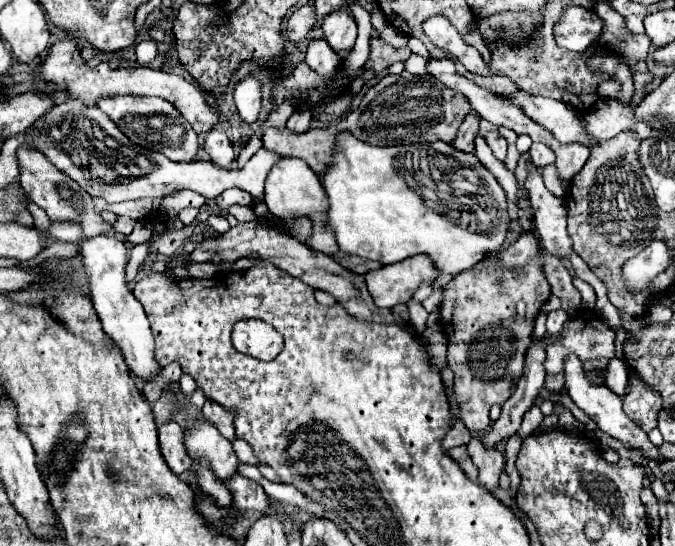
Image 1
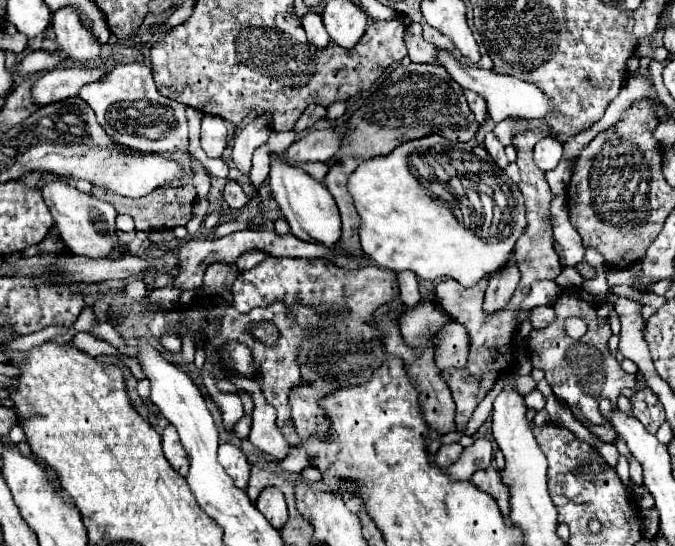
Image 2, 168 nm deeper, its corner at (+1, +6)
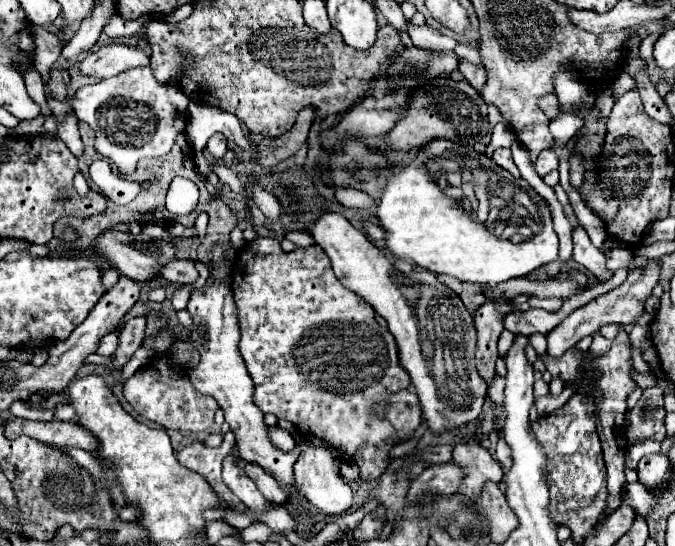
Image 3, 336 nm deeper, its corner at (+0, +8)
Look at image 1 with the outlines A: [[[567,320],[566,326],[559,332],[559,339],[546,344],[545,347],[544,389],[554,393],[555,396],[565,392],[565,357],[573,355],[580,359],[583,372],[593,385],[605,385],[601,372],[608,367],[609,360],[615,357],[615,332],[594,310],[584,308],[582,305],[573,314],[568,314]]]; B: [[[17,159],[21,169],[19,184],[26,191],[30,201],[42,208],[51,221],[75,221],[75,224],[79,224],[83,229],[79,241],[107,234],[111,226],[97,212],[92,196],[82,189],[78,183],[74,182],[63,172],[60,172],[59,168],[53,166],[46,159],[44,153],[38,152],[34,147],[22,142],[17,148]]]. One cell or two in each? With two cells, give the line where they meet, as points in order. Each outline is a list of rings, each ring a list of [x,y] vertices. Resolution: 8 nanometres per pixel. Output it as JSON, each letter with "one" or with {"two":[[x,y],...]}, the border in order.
{"A":"one","B":"one"}

